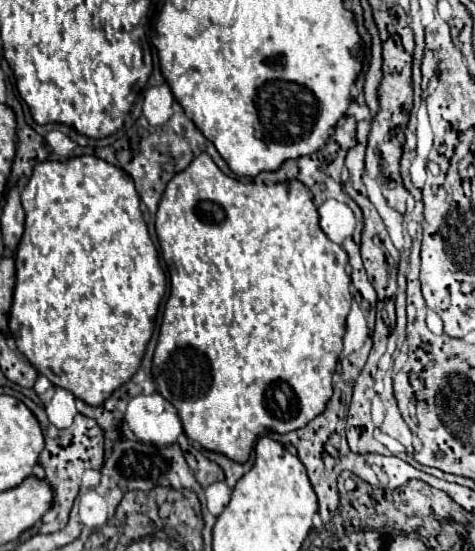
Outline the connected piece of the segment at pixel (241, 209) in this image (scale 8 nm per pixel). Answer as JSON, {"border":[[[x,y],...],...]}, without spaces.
{"border":[[[208,153],[196,157],[196,161],[192,161],[192,165],[184,169],[184,173],[172,177],[160,201],[160,209],[156,212],[155,228],[170,273],[170,297],[164,309],[164,321],[160,327],[160,337],[152,365],[152,375],[158,385],[158,393],[162,397],[168,397],[168,401],[176,405],[180,419],[184,421],[184,433],[190,441],[200,443],[208,451],[224,453],[228,459],[236,463],[246,463],[258,437],[266,433],[288,433],[304,427],[324,411],[328,399],[332,397],[332,377],[342,351],[346,317],[352,305],[350,277],[346,273],[348,255],[340,245],[324,237],[318,225],[316,205],[312,203],[308,189],[300,185],[300,181],[286,181],[276,185],[264,185],[254,181],[242,183],[238,179],[224,175]]]}

